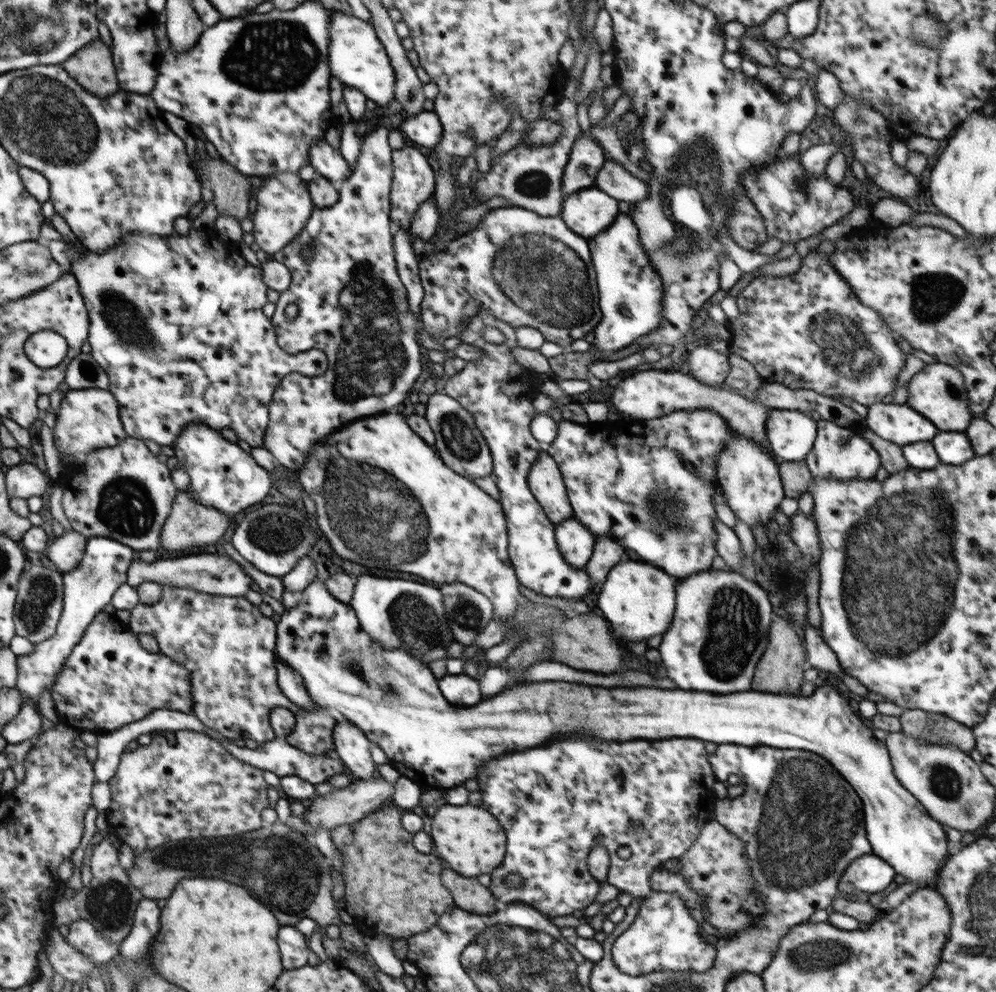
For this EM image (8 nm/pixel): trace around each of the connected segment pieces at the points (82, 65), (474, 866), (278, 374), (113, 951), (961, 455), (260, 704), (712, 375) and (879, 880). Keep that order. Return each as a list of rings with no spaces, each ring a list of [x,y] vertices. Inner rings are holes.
[[[100,39],[80,48],[80,52],[66,59],[62,66],[68,74],[80,80],[80,84],[88,84],[92,92],[100,92],[100,96],[107,97],[118,90],[114,54]]]
[[[442,806],[432,820],[432,840],[438,856],[462,876],[490,874],[504,860],[506,834],[494,816],[478,806]]]
[[[44,223],[44,226],[40,228],[40,236],[48,241],[62,240],[68,247],[68,257],[70,257],[73,267],[72,274],[78,282],[79,292],[83,297],[89,316],[87,341],[92,346],[90,353],[108,375],[110,381],[108,388],[115,395],[116,401],[119,402],[119,417],[122,418],[128,437],[138,438],[138,440],[153,440],[156,444],[172,447],[188,424],[197,423],[204,424],[214,430],[221,430],[223,427],[230,428],[236,433],[238,440],[245,440],[251,447],[262,447],[264,434],[268,430],[269,405],[280,381],[294,371],[309,377],[317,377],[322,375],[328,367],[329,360],[321,350],[312,349],[292,355],[279,348],[272,322],[268,316],[264,315],[264,308],[268,308],[269,289],[265,281],[264,270],[261,267],[256,267],[256,264],[252,264],[252,260],[248,260],[248,256],[244,256],[244,252],[240,252],[238,246],[230,248],[228,245],[224,250],[220,250],[220,248],[216,248],[216,244],[212,244],[212,240],[208,240],[208,236],[202,238],[201,232],[194,228],[190,228],[186,235],[177,234],[166,237],[132,232],[128,236],[128,240],[124,240],[124,248],[116,246],[104,254],[91,252],[86,248],[85,251],[79,251],[73,245],[69,247],[70,241],[65,240],[52,224]],[[160,338],[164,344],[166,344],[166,338],[170,338],[172,350],[152,348],[152,346],[160,344]]]
[[[86,919],[75,920],[68,928],[69,932],[64,936],[66,941],[97,963],[108,963],[120,955],[120,943],[100,935],[98,929]]]
[[[940,432],[932,440],[932,444],[944,464],[964,464],[964,460],[968,461],[976,456],[972,452],[972,446],[968,444],[968,438],[960,432]]]
[[[164,584],[158,602],[151,605],[138,603],[130,611],[129,623],[132,632],[154,636],[162,653],[188,668],[194,701],[192,712],[208,728],[220,732],[225,738],[235,740],[242,736],[254,740],[258,745],[264,744],[276,739],[270,724],[270,713],[272,709],[282,706],[294,713],[294,728],[285,737],[291,746],[307,754],[321,756],[326,755],[326,750],[334,749],[332,733],[338,721],[332,717],[328,709],[318,704],[314,704],[314,710],[304,710],[284,696],[277,683],[277,670],[274,667],[274,636],[277,634],[277,623],[270,617],[266,618],[258,610],[258,605],[250,603],[246,597],[213,595],[198,592],[190,587]]]
[[[702,344],[690,352],[687,364],[685,371],[708,386],[725,382],[730,372],[728,355],[714,350],[707,344]]]
[[[868,853],[860,858],[856,857],[856,860],[848,865],[842,880],[854,884],[862,892],[874,894],[882,892],[888,884],[891,889],[894,876],[897,874],[886,860],[880,860],[874,853]]]

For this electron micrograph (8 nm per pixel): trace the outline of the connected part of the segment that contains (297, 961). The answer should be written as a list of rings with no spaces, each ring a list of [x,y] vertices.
[[[294,925],[280,928],[278,946],[280,946],[282,966],[285,970],[308,964],[309,940]]]

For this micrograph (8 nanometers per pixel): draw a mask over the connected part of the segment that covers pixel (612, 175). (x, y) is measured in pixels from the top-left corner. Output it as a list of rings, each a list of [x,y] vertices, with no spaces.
[[[608,156],[604,165],[598,171],[596,177],[596,188],[602,192],[608,192],[608,196],[624,202],[637,203],[648,197],[648,184],[640,178],[632,175],[622,163],[614,161]]]

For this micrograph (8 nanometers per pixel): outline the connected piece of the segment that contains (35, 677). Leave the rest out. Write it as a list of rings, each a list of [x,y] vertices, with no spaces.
[[[89,537],[83,559],[76,568],[63,574],[63,607],[56,634],[37,642],[34,651],[16,657],[18,680],[15,687],[24,698],[23,704],[37,706],[40,694],[52,690],[56,676],[62,670],[72,648],[80,642],[88,624],[103,611],[104,606],[111,603],[116,589],[127,582],[127,570],[134,560],[136,552],[130,546],[125,546],[112,537]]]

